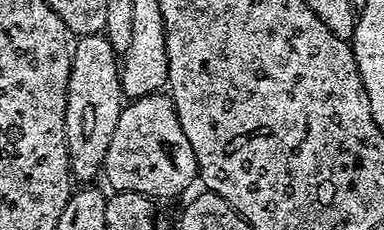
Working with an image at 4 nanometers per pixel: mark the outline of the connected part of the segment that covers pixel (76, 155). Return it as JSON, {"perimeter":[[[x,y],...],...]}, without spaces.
{"perimeter":[[[104,33],[85,34],[74,43],[71,51],[71,71],[67,85],[67,103],[65,104],[65,136],[69,148],[72,177],[80,183],[89,184],[96,175],[102,173],[105,152],[109,152],[109,140],[113,140],[113,132],[117,132],[117,120],[125,105],[119,71],[121,69],[120,55],[113,50]]]}

